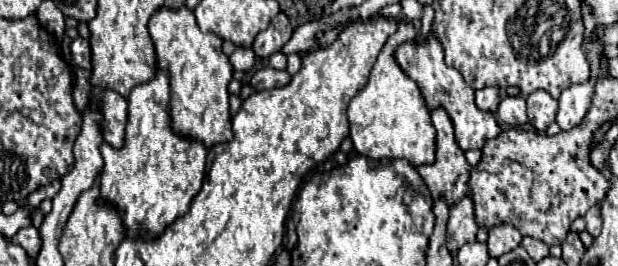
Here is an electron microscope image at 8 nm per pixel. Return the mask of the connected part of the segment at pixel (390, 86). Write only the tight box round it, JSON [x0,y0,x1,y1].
[347,20,435,166]

